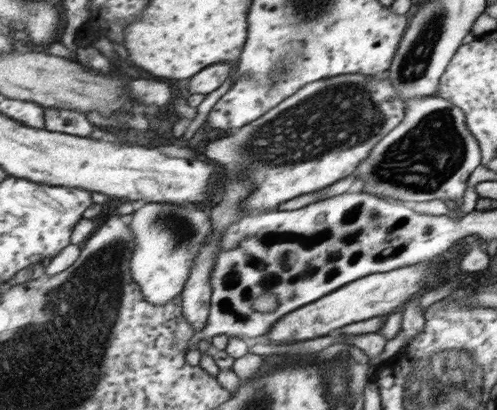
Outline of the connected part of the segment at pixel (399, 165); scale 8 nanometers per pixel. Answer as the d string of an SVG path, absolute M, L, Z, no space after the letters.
M440 95L408 100L404 109L405 118L398 128L386 134L372 151L370 158L362 162L362 166L358 166L358 174L354 176L362 180L362 190L374 192L380 198L394 198L402 202L460 200L464 196L464 190L468 188L466 182L470 174L480 164L480 150L476 138L469 131L465 111Z

